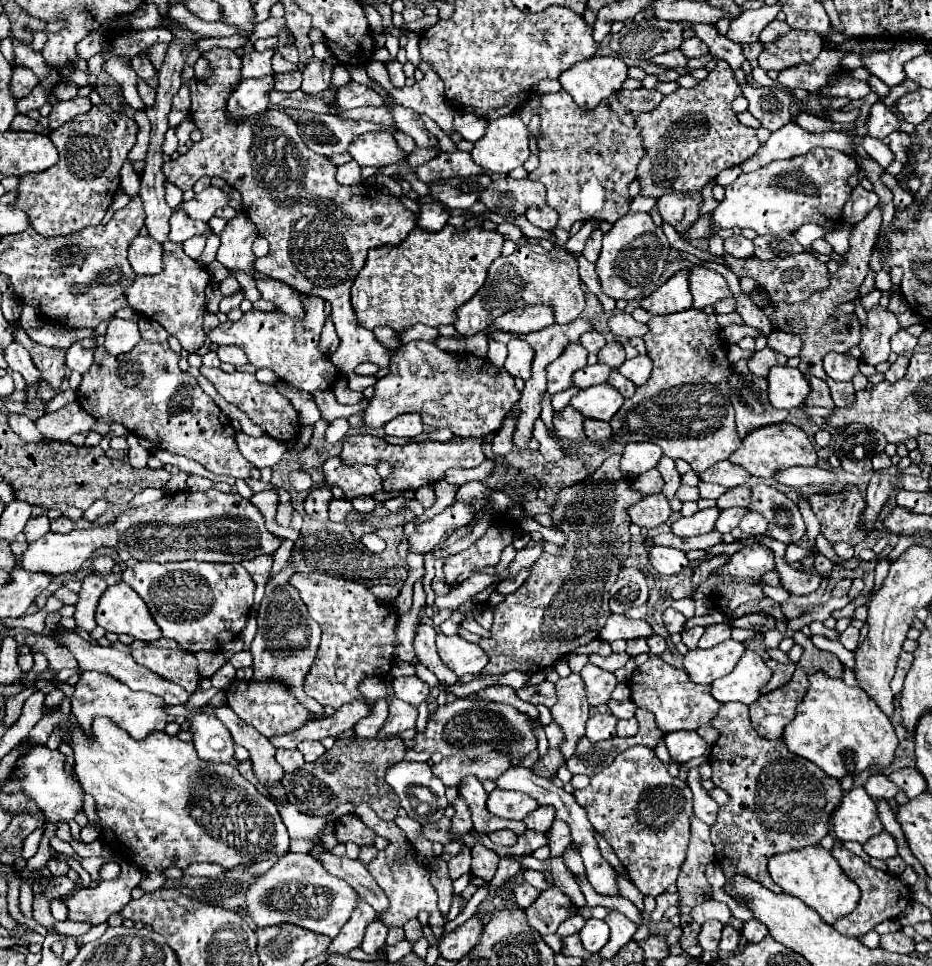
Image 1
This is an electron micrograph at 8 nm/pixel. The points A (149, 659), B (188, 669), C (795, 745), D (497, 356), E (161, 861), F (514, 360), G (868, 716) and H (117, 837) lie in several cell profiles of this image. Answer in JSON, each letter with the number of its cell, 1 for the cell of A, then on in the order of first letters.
{"A":1,"B":1,"C":2,"D":3,"E":4,"F":5,"G":2,"H":4}

